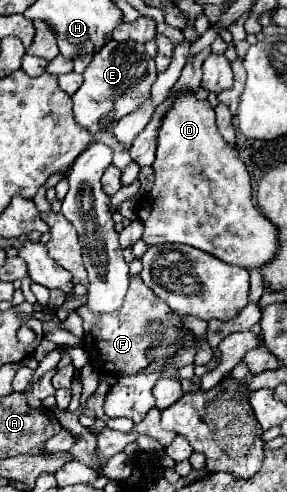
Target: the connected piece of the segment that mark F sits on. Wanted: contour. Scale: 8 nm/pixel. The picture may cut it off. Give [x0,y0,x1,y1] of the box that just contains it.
[75,276,213,376]

